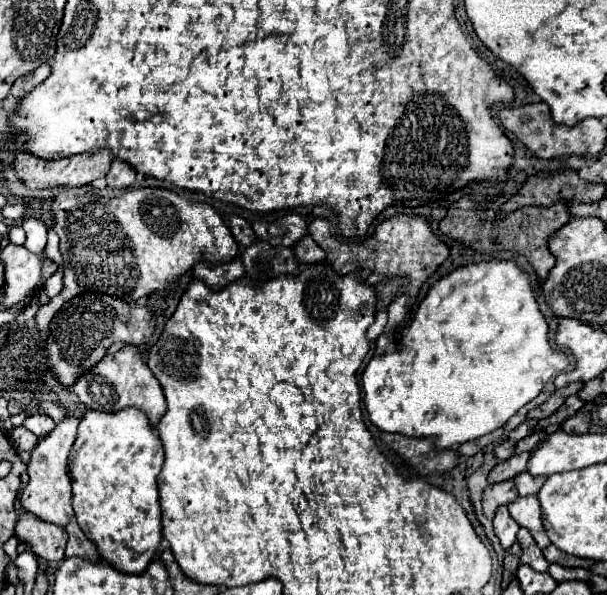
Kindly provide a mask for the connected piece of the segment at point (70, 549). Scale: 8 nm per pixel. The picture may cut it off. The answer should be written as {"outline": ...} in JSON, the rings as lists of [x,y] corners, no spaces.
{"outline":[[[73,517],[73,521],[65,529],[69,533],[65,555],[67,557],[81,557],[81,559],[87,559],[91,563],[99,563],[99,555],[97,555],[95,545],[89,543],[89,541],[85,541],[85,535],[81,533],[81,527],[77,525],[75,517]]]}

